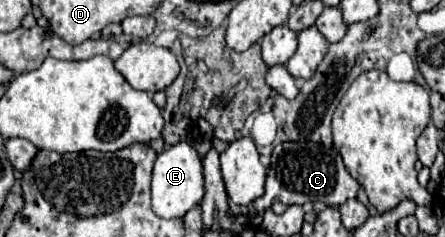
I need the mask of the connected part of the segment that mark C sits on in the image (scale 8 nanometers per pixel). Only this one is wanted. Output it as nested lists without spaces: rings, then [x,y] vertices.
[[[280,143],[272,151],[272,163],[266,173],[266,193],[252,203],[250,217],[270,211],[274,203],[304,205],[306,201],[318,201],[328,207],[342,205],[346,199],[358,197],[360,185],[346,171],[338,149],[314,143]]]

